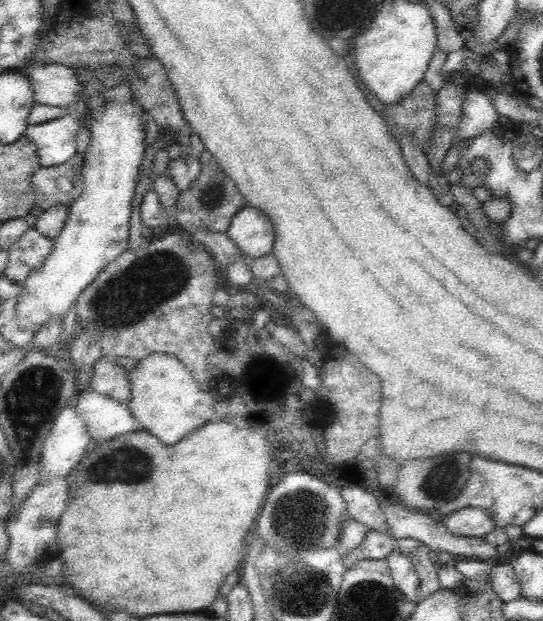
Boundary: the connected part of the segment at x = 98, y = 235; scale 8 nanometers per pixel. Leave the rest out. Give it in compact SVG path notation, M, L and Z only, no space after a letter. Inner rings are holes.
M135 100L106 102L88 116L82 126L90 129L90 147L83 157L81 195L69 205L52 252L26 277L16 304L15 323L22 330L38 332L40 326L61 318L78 294L96 275L128 249L130 205L138 178L140 161L145 154L144 123L147 115Z

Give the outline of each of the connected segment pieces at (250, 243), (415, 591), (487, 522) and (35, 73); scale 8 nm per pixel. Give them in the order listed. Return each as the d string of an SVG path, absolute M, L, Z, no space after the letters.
M244 205L232 217L227 233L241 254L249 259L272 252L275 239L274 227L260 209Z
M396 548L387 557L387 562L392 572L393 582L404 597L408 600L417 600L419 597L420 578L412 567L411 561L404 555L400 554Z
M478 506L454 510L454 512L447 514L442 522L450 533L470 537L485 538L499 527L489 512Z
M34 64L26 76L32 82L34 102L46 106L72 106L81 97L83 84L78 81L76 69L65 64Z

